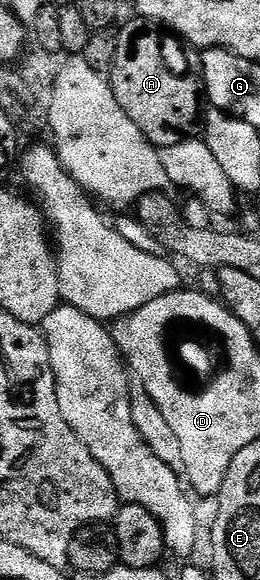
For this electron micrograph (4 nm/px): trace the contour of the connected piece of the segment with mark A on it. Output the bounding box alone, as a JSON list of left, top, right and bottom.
[110,20,202,147]

